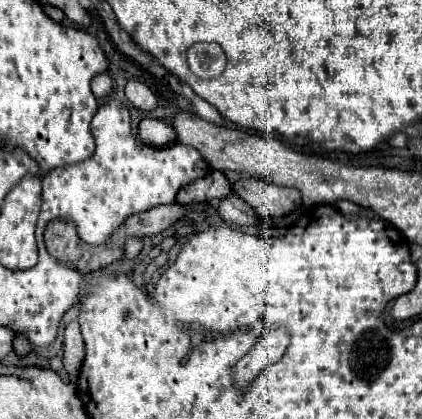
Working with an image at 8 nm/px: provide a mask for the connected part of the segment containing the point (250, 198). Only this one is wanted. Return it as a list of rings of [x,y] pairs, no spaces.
[[[240,178],[232,184],[232,192],[248,202],[258,216],[280,218],[302,206],[300,192],[294,188],[282,188],[262,178]]]

